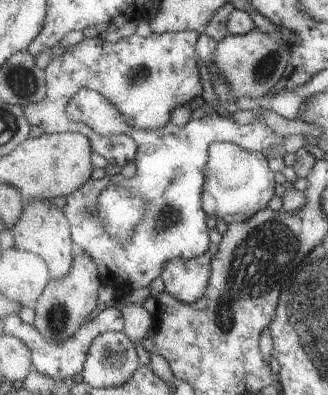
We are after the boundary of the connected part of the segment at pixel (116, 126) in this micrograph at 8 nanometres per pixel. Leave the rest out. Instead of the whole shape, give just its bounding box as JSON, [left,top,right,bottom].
[62,88,285,290]

